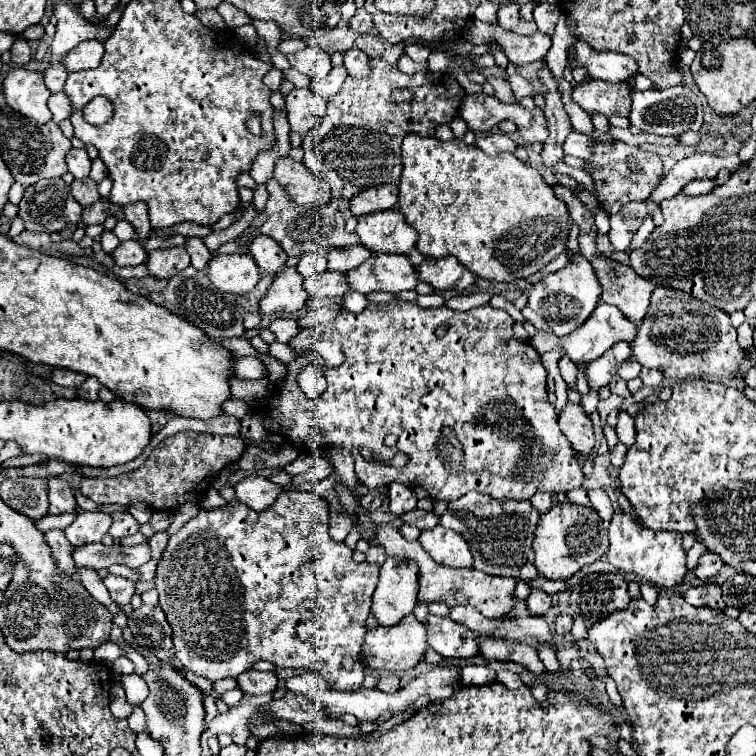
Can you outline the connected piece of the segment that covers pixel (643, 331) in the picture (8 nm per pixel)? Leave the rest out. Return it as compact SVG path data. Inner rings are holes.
M656 287L648 313L642 319L632 343L632 357L648 369L662 371L666 379L688 379L698 375L730 379L738 371L746 351L736 339L736 329L730 323L730 315L678 289Z

